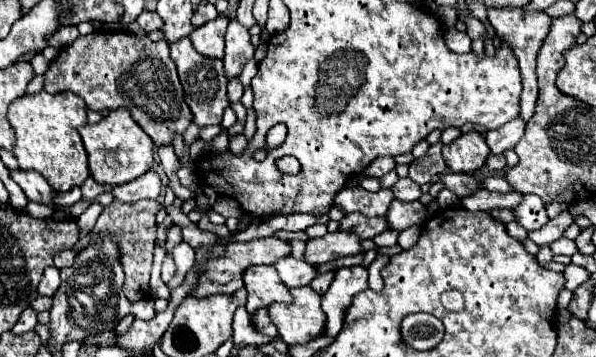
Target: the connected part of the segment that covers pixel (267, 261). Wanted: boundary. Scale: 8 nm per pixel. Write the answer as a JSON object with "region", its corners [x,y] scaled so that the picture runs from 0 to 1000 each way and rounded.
{"region":[[[445,664],[445,669],[428,669],[414,681],[381,681],[381,686],[357,686],[357,692],[341,692],[331,703],[331,748],[337,754],[334,770],[334,798],[320,821],[327,832],[347,832],[361,821],[394,821],[408,804],[408,765],[421,742],[461,742],[468,725],[488,714],[488,681],[471,675],[465,664]]]}

